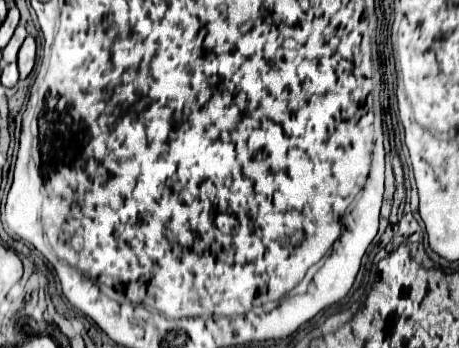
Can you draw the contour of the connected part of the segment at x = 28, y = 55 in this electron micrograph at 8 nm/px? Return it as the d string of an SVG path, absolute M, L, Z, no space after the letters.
M27 35L27 39L23 41L23 45L19 49L17 65L19 65L19 77L21 79L25 79L35 65L35 39L31 35Z

